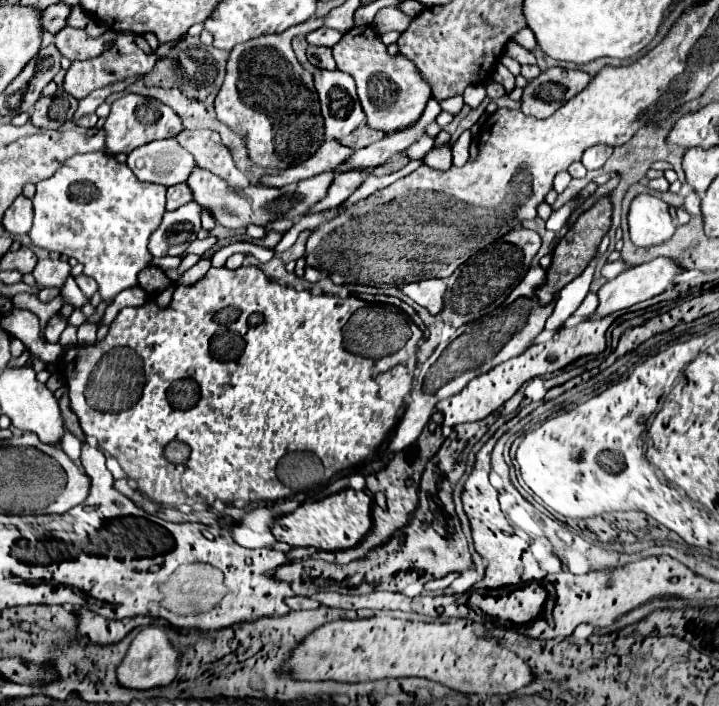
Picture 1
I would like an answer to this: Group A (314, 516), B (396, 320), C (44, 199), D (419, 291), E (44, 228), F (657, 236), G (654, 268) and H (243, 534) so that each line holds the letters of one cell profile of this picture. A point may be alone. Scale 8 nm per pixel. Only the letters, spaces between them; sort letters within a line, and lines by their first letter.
A
B
C E
D
F
G
H

